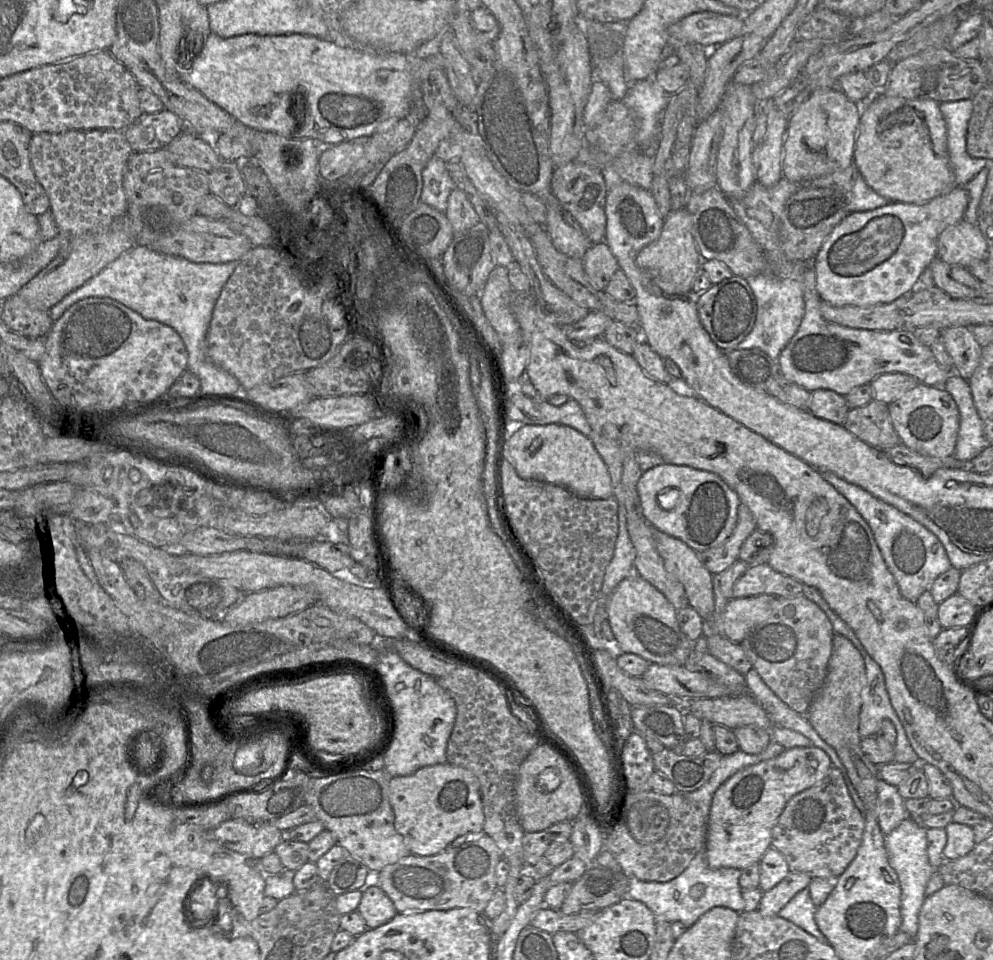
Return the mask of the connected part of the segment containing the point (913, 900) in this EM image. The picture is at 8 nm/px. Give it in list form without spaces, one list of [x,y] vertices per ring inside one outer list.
[[[909,817],[884,838],[889,864],[897,873],[900,882],[901,925],[899,931],[913,939],[918,932],[920,909],[926,899],[925,889],[935,870],[928,859],[926,834],[927,828]]]

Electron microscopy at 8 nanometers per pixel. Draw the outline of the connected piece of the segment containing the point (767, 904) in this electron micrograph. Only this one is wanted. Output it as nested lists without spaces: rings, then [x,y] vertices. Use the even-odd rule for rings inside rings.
[[[789,872],[788,875],[775,887],[763,892],[758,911],[761,915],[772,917],[801,890],[807,888],[812,877],[804,872]]]

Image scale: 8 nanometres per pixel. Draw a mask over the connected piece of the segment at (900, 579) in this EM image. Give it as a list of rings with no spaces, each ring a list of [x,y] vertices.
[[[819,471],[822,477],[843,495],[870,526],[875,541],[889,571],[894,576],[901,595],[916,603],[933,581],[952,567],[939,538],[924,525],[896,507],[878,499],[858,485],[847,482],[832,472]]]

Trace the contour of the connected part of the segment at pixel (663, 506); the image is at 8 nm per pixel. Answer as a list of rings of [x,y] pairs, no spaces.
[[[661,464],[642,473],[637,483],[642,514],[659,531],[685,543],[696,553],[718,547],[733,534],[740,500],[718,475],[685,465]]]

